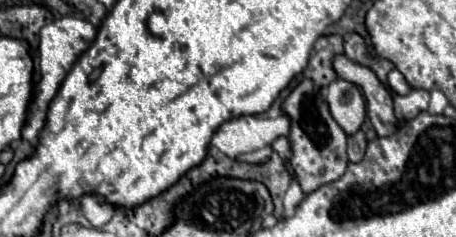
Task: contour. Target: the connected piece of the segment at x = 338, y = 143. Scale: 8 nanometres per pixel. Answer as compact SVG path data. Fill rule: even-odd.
M303 78L291 90L291 94L285 98L285 102L281 104L281 110L291 120L289 166L293 170L293 176L299 180L299 186L301 186L303 194L311 194L313 190L317 190L317 186L339 178L345 172L347 164L349 164L349 160L347 160L347 134L331 118L329 106L323 100L321 90L313 84L313 80ZM325 170L329 170L329 172L325 172Z

